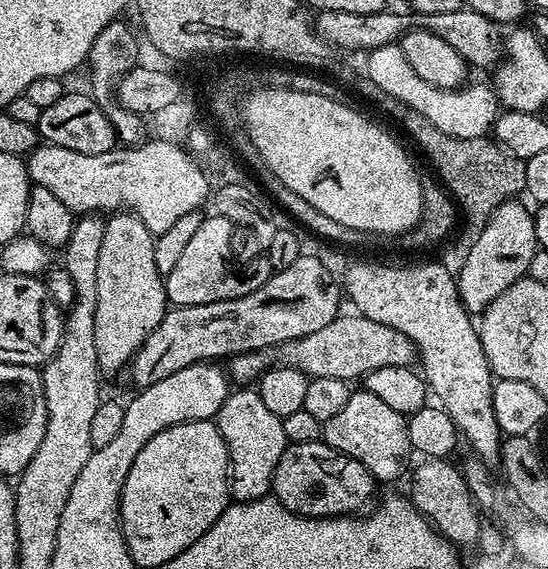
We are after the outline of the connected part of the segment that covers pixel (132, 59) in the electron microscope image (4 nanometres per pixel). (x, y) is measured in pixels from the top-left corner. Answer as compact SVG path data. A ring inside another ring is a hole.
M124 20L107 24L107 28L103 28L103 32L99 32L99 36L95 40L87 59L87 71L89 70L89 78L93 81L91 96L97 101L99 108L103 108L103 112L111 120L111 124L115 128L118 139L125 144L140 143L147 134L146 119L142 115L123 108L117 100L116 89L118 82L121 81L121 77L126 72L138 65L138 62L137 38L133 35L132 28Z

